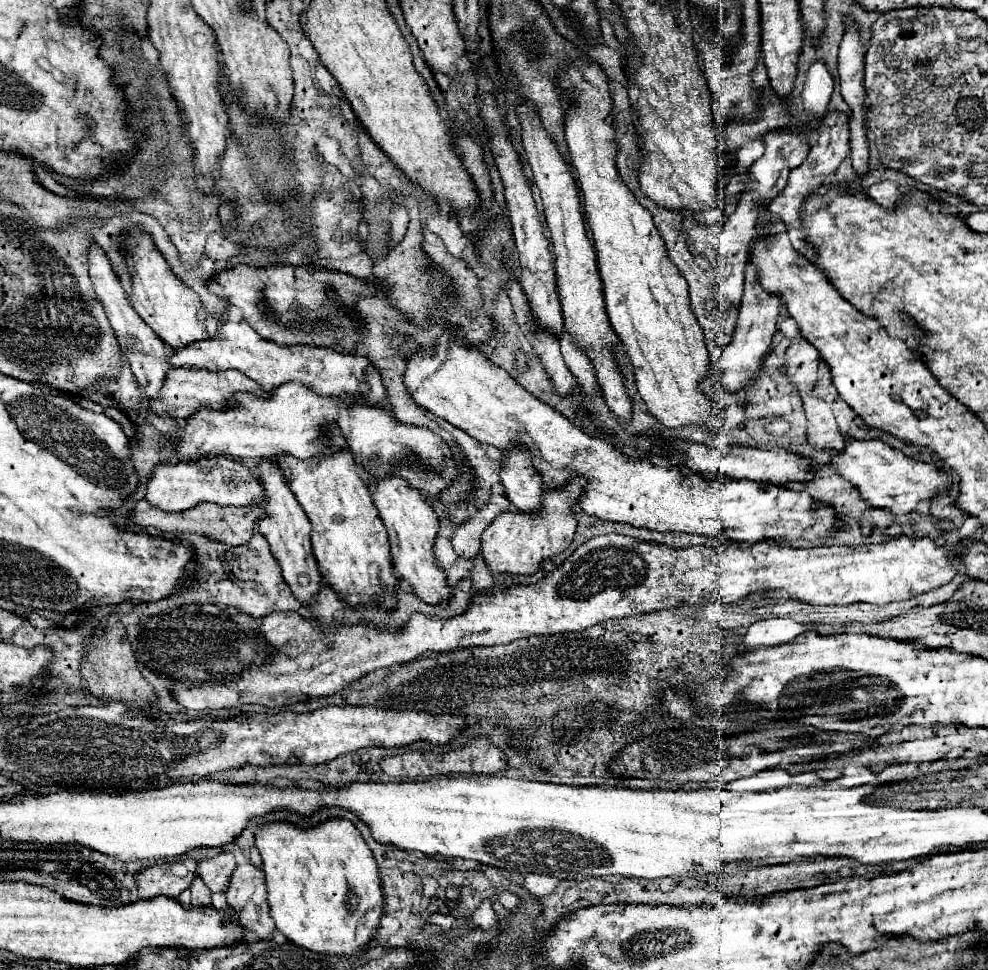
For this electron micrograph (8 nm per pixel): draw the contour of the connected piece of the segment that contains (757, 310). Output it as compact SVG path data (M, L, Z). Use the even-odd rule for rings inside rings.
M749 261L745 267L745 291L741 299L741 311L739 311L737 327L733 333L733 341L723 349L723 355L721 355L721 367L723 367L721 387L723 389L743 393L757 379L757 373L763 367L763 357L777 331L775 325L777 325L779 307L781 307L779 297L775 293L765 291L765 287L761 287L759 277L757 277L757 267Z

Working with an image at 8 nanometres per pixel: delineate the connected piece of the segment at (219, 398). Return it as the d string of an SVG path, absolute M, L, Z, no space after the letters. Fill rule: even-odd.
M171 369L167 375L167 383L163 385L163 395L161 399L149 401L151 413L163 415L163 417L171 417L177 421L189 419L191 415L195 415L195 411L199 411L201 407L211 407L211 409L221 409L227 403L233 401L235 393L251 393L255 397L271 397L271 393L263 391L253 379L241 375L239 371L231 369L225 371L223 375L215 373L215 371L205 371L205 369Z

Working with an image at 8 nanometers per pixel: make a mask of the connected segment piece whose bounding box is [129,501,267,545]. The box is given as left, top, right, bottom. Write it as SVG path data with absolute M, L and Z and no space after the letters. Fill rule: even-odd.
M139 501L137 503L137 509L129 515L131 521L143 525L143 527L149 527L153 525L155 529L159 531L167 531L167 533L199 533L199 535L205 535L205 537L211 537L211 539L219 539L227 545L245 545L251 541L255 529L257 529L257 523L267 517L265 511L259 511L255 507L219 507L215 503L201 503L199 507L193 507L193 509L187 509L187 511L179 511L179 513L167 513L159 507L153 507L151 503L147 501Z

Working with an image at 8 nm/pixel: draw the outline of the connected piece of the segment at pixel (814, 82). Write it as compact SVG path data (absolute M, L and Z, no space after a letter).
M817 61L811 65L805 81L805 89L801 93L801 99L805 103L805 111L809 115L823 115L829 103L829 97L833 93L833 77L829 75L825 63Z

